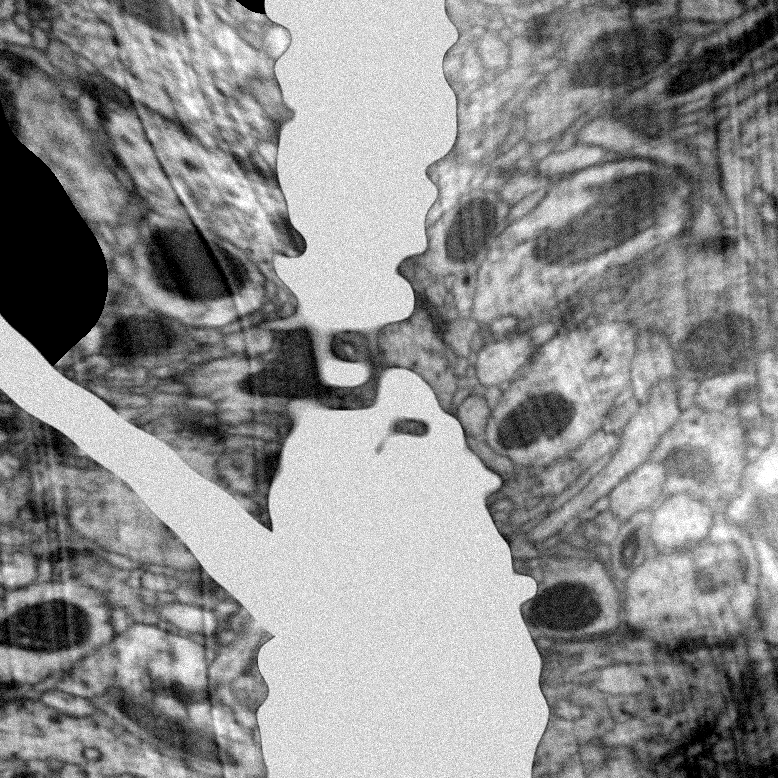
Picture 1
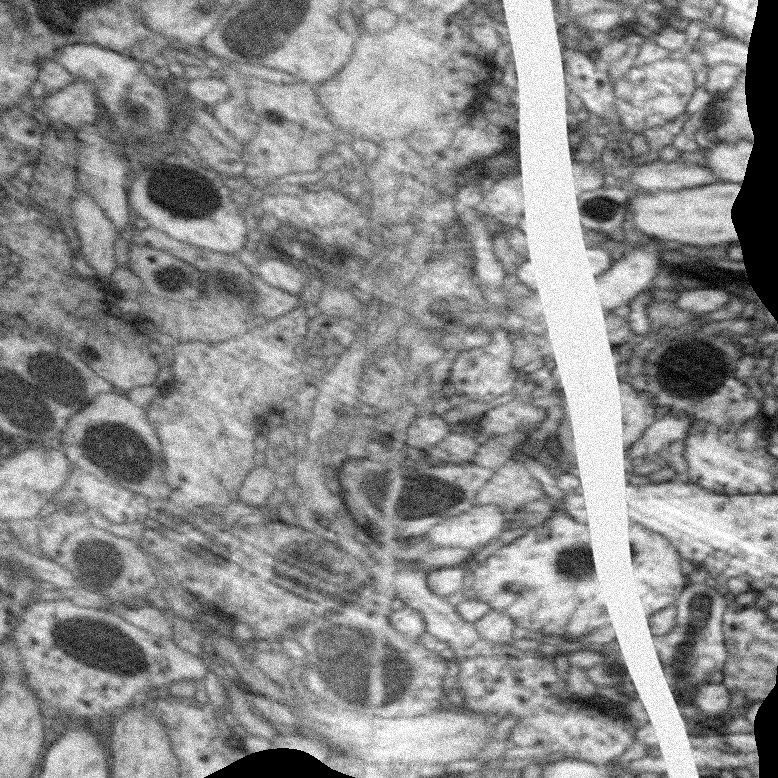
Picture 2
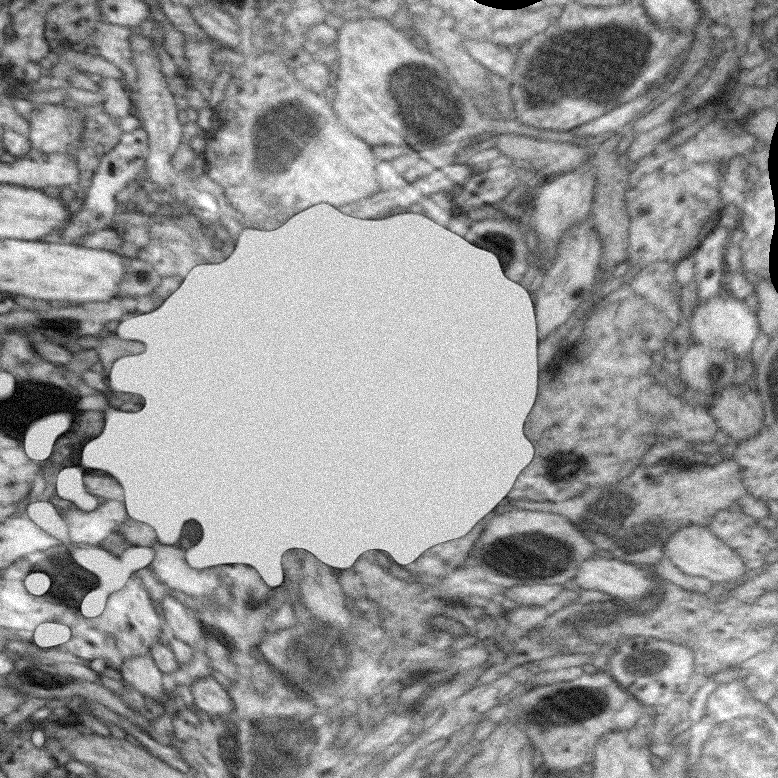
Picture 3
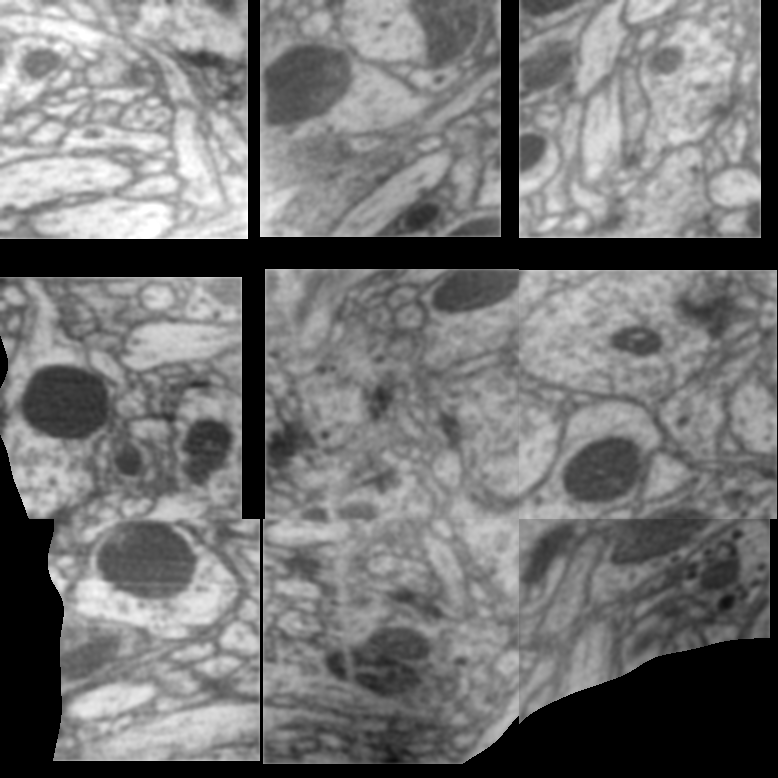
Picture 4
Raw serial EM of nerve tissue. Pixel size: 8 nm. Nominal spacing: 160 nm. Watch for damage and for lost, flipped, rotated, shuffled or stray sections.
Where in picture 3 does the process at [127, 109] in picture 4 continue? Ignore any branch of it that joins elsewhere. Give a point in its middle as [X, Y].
[98, 210]

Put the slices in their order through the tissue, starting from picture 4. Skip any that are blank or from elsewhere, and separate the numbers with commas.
4, 3, 2, 1

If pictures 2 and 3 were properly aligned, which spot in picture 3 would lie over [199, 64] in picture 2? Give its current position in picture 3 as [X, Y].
[470, 148]

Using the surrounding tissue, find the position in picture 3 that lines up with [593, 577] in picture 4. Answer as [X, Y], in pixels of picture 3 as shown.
[522, 640]

